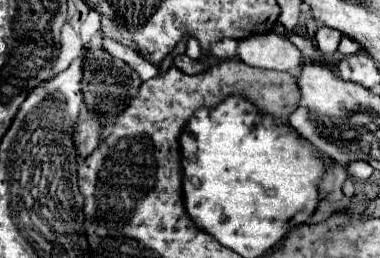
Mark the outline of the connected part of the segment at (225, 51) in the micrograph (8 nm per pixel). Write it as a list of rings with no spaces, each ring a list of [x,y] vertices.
[[[221,39],[211,45],[211,55],[219,57],[219,59],[231,59],[231,57],[235,57],[235,49],[237,49],[237,41]]]

